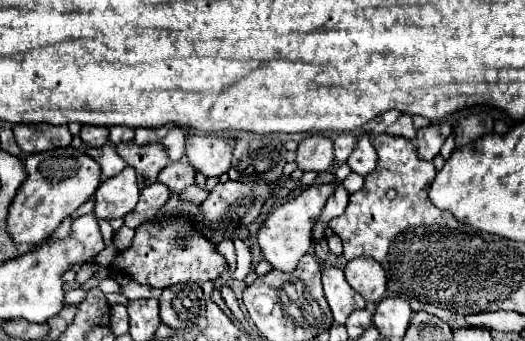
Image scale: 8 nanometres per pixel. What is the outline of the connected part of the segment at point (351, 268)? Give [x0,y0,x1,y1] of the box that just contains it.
[344,258,386,304]

